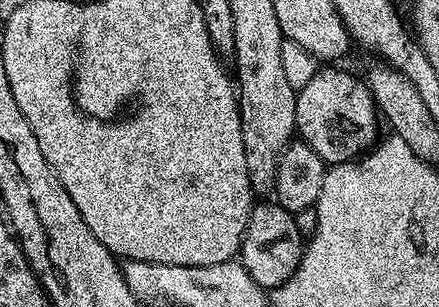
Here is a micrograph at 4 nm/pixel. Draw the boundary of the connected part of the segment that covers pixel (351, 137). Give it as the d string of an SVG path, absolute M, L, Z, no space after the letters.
M339 68L320 69L310 82L304 82L298 87L295 95L295 128L298 137L321 156L324 163L338 164L352 161L370 151L380 141L379 126L381 115L375 108L375 101L369 92L366 81L362 77L354 78L347 70Z

